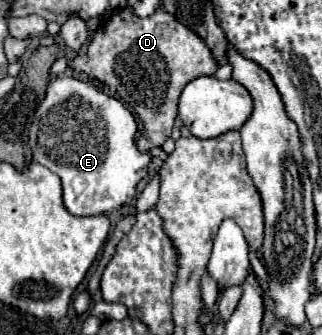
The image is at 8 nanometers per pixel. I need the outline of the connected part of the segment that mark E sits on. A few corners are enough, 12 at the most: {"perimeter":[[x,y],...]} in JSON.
{"perimeter":[[58,76],[36,110],[34,160],[66,210],[130,204],[152,158],[134,116]]}

